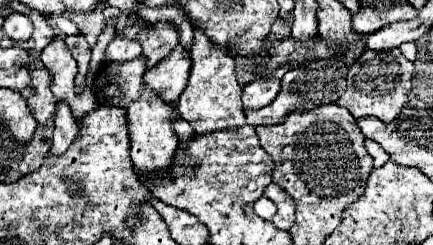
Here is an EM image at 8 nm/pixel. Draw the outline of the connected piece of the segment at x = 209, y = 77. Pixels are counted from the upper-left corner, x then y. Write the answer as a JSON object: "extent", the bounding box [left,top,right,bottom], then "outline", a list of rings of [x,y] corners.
{"extent":[177,29,245,135],"outline":[[[195,29],[195,43],[191,49],[191,75],[185,91],[177,101],[179,115],[187,119],[197,135],[209,135],[213,131],[239,129],[245,125],[245,113],[239,103],[241,85],[235,79],[235,61],[229,51],[217,51],[217,47]]]}

